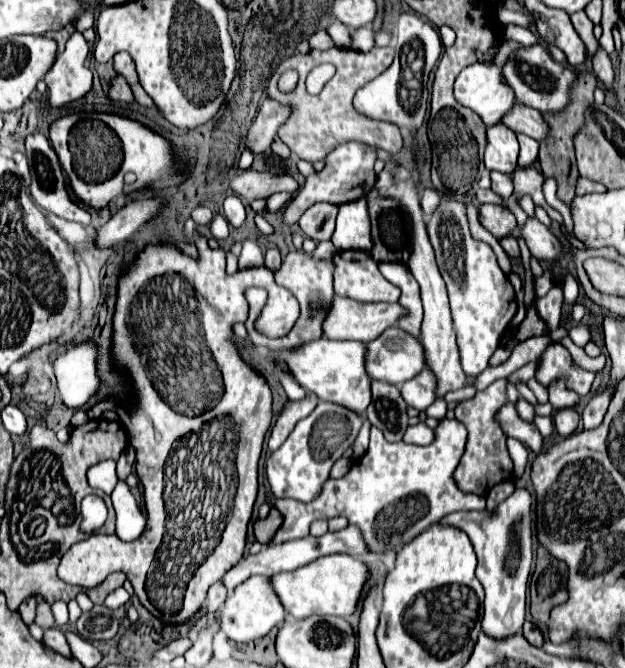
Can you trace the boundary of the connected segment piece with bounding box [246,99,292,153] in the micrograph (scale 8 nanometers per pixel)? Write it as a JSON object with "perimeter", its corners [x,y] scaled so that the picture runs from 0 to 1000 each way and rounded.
{"perimeter":[[[422,148],[419,160],[413,166],[413,175],[406,178],[406,187],[400,190],[397,202],[397,220],[406,229],[422,229],[432,223],[448,187],[467,172],[467,160],[454,154],[442,154],[442,148]]]}

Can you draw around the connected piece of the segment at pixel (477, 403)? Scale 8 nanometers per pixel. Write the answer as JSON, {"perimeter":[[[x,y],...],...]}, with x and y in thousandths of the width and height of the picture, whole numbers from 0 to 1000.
{"perimeter":[[[797,567],[774,585],[765,585],[755,597],[736,600],[726,612],[730,627],[739,630],[749,642],[749,672],[742,675],[736,696],[726,705],[726,717],[739,735],[778,741],[781,732],[790,729],[794,723],[800,723],[806,717],[822,717],[819,687],[810,672],[810,651],[806,651],[806,645],[800,645],[800,633],[794,627],[800,609],[806,609],[806,603],[813,603],[810,576],[813,576],[810,567]]]}

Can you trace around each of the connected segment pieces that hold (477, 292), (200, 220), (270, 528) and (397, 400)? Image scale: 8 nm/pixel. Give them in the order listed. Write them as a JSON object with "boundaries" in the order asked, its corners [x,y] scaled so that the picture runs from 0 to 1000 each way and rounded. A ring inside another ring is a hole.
{"boundaries":[[[[707,298],[701,313],[682,331],[682,346],[698,376],[698,394],[717,430],[739,552],[746,555],[746,561],[758,564],[781,549],[781,537],[797,522],[806,493],[816,487],[819,475],[826,472],[822,430],[806,412],[806,406],[797,400],[790,376],[778,364],[755,355],[739,301]],[[781,475],[784,481],[794,484],[778,484]],[[755,499],[758,501],[768,499],[768,504],[762,507],[765,519],[752,519],[752,513],[758,510],[758,504],[752,504]]],[[[314,310],[307,316],[307,328],[314,331],[314,337],[333,337],[342,328],[342,319],[333,310]]],[[[432,762],[432,771],[429,771],[426,777],[413,777],[413,780],[406,783],[410,810],[416,810],[419,816],[426,816],[426,813],[438,804],[438,798],[442,798],[442,792],[445,792],[448,786],[451,786],[451,774],[445,771],[442,762]]],[[[595,570],[595,603],[589,606],[586,624],[605,639],[621,660],[643,660],[653,642],[653,603],[640,591],[640,582],[627,573]],[[608,585],[614,585],[608,597]]]]}

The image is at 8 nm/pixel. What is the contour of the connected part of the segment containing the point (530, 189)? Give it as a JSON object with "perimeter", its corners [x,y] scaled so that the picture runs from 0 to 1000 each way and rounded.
{"perimeter":[[[842,250],[842,253],[826,253],[819,259],[819,268],[822,268],[822,292],[826,298],[835,298],[838,292],[848,292],[854,307],[867,310],[880,325],[883,331],[893,331],[896,337],[902,334],[899,331],[899,322],[893,316],[886,316],[874,301],[870,301],[870,292],[867,292],[867,271],[870,271],[870,262],[867,256],[861,256],[858,250]]]}

